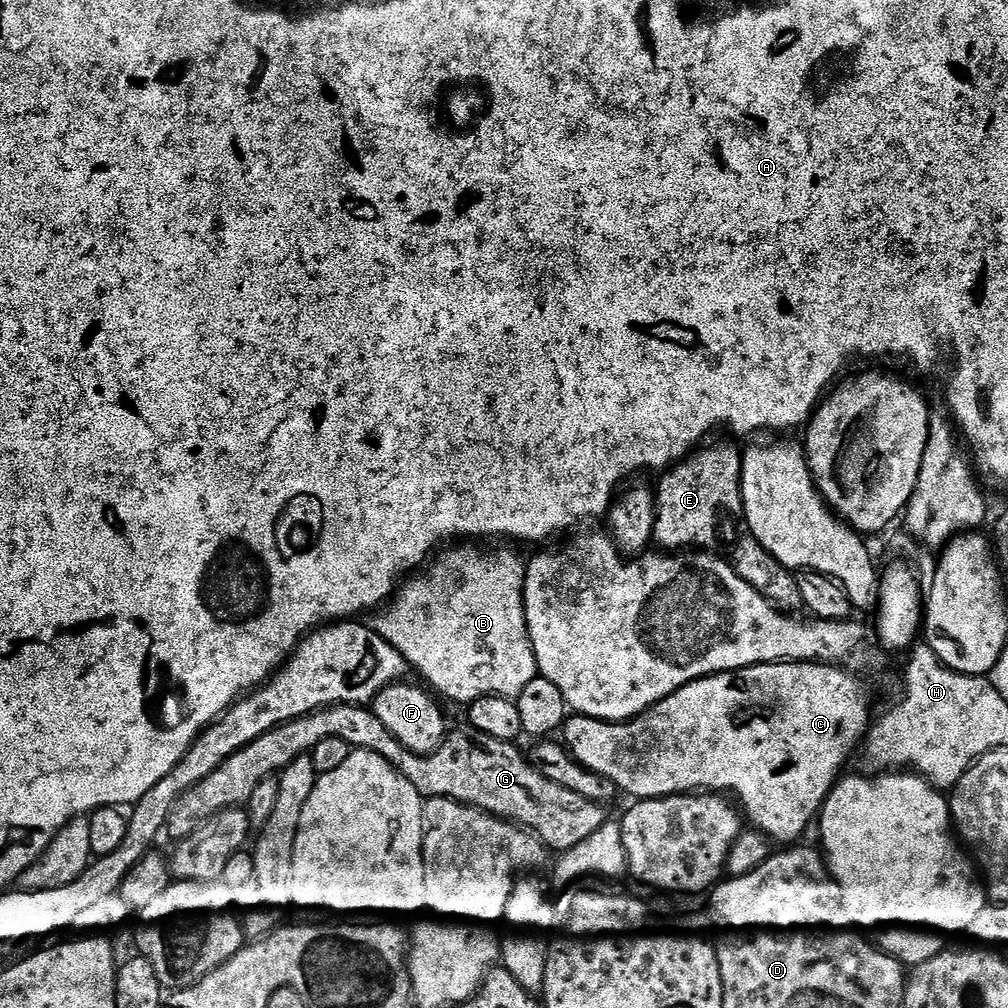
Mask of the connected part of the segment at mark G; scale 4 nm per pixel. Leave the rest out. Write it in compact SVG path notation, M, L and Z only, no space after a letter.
M331 704L328 708L320 708L316 712L287 720L286 723L254 738L242 750L238 750L230 758L226 758L226 762L222 762L222 766L218 766L218 770L214 770L212 774L202 778L194 787L186 790L186 794L182 794L178 798L168 819L167 835L172 835L173 841L176 842L185 840L199 824L204 823L214 814L218 814L223 808L247 805L258 782L262 782L268 776L276 776L283 772L284 768L288 764L293 764L299 756L309 755L313 751L311 748L319 749L322 738L331 736L342 738L345 745L351 746L353 749L366 748L386 758L420 791L421 796L457 800L459 804L470 804L472 807L481 808L484 812L490 812L494 816L501 816L503 820L511 820L521 826L527 826L533 833L539 835L545 845L552 847L553 844L558 848L557 850L565 850L576 846L578 842L586 841L586 838L603 826L606 821L603 803L578 794L567 788L565 784L558 783L557 780L551 780L536 767L525 753L524 757L516 749L515 743L490 738L490 734L482 734L475 730L467 731L449 731L437 752L432 752L429 756L420 756L419 753L402 746L402 742L382 724L378 714L371 707L358 704Z

